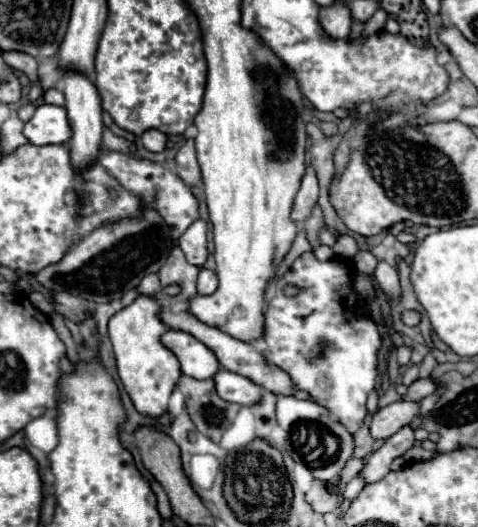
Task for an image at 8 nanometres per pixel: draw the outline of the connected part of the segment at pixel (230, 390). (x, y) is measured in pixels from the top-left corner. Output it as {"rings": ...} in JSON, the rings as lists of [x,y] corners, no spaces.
{"rings":[[[221,369],[213,379],[215,379],[215,387],[217,387],[217,393],[221,395],[221,399],[237,403],[237,405],[261,403],[263,391],[251,379],[245,379],[243,375],[237,375],[237,373],[231,373],[225,369]]]}

